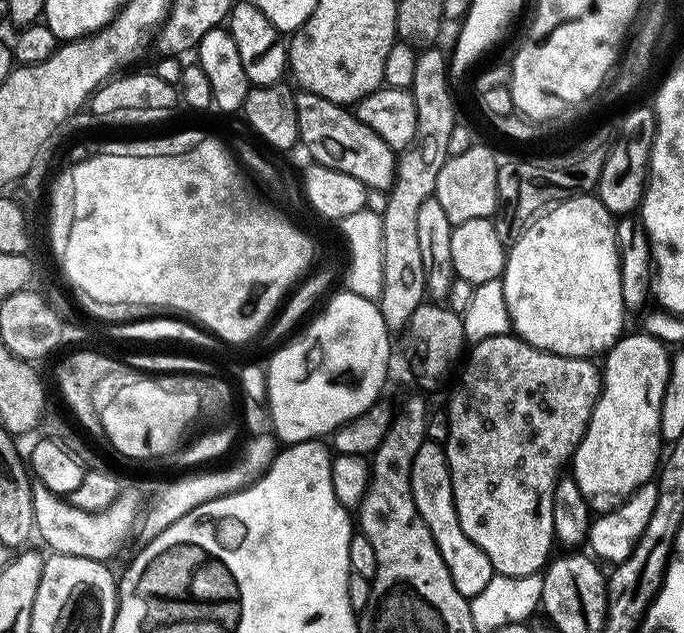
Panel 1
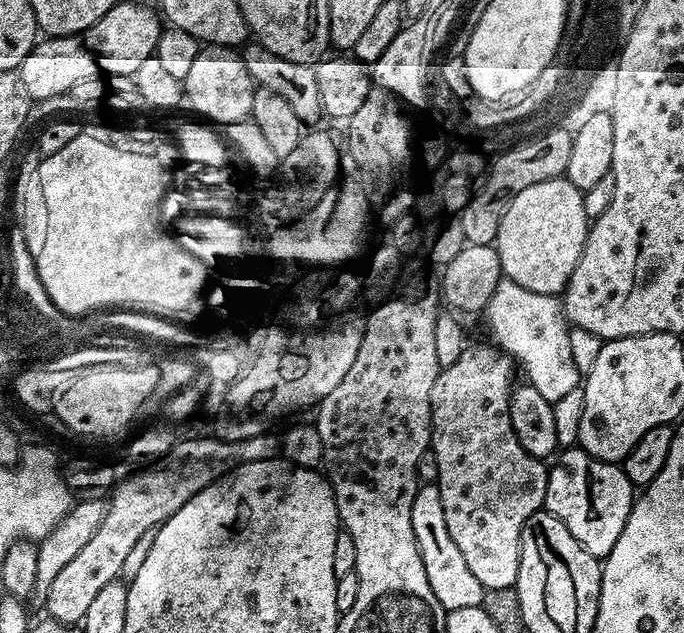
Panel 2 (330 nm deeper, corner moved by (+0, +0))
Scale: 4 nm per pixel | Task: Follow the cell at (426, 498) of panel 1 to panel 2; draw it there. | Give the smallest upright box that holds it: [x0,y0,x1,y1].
[410,483,485,612]

